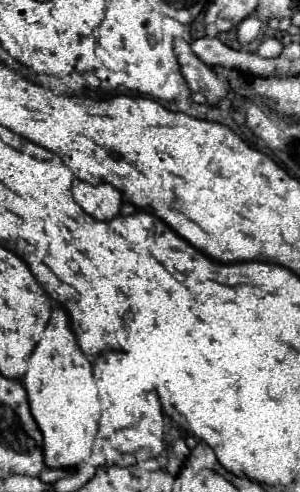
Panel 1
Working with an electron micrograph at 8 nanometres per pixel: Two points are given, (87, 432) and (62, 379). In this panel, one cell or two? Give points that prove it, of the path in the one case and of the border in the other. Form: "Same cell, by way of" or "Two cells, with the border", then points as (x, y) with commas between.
Same cell, by way of (90, 429)

